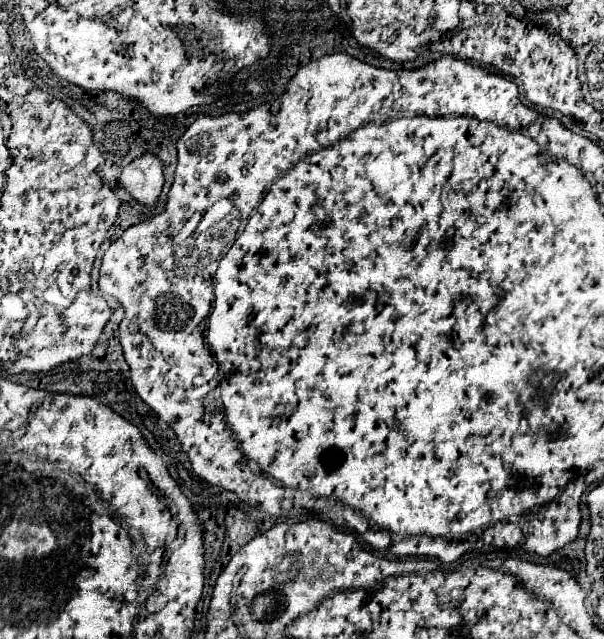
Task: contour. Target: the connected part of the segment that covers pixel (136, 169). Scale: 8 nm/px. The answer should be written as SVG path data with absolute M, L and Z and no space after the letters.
M153 153L133 159L121 171L121 185L139 203L153 205L163 189L163 161Z

